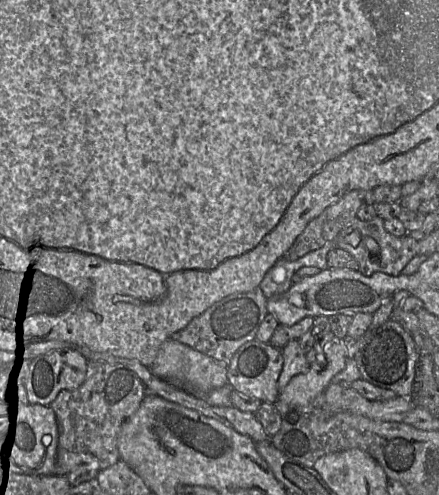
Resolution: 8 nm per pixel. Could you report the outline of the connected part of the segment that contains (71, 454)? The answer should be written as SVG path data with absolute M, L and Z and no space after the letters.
M88 361L84 383L74 391L62 390L51 403L58 424L54 476L67 476L79 465L103 470L119 459L118 436L122 424L139 408L147 388L138 375L121 364Z

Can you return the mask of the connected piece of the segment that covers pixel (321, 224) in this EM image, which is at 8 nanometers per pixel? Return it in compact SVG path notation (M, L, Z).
M359 189L347 193L308 223L282 259L296 261L307 253L322 248L326 242L334 242L339 232L357 217L361 206L374 203L373 190Z

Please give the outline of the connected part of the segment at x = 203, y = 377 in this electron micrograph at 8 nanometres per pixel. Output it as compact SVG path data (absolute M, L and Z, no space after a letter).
M169 338L162 343L156 359L149 368L158 378L165 380L178 388L199 395L221 388L228 383L228 365L207 356L186 344L175 341L172 338Z

